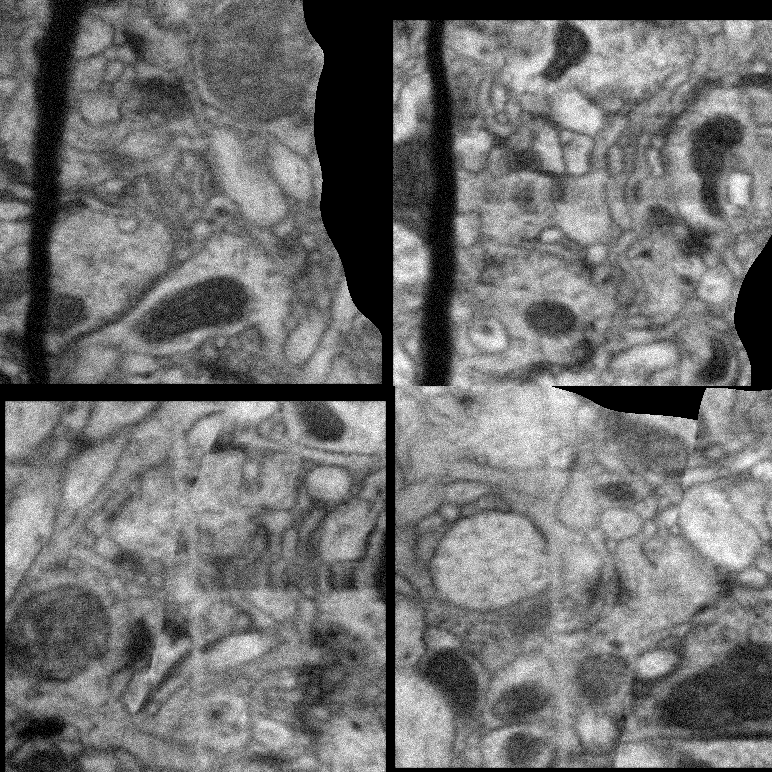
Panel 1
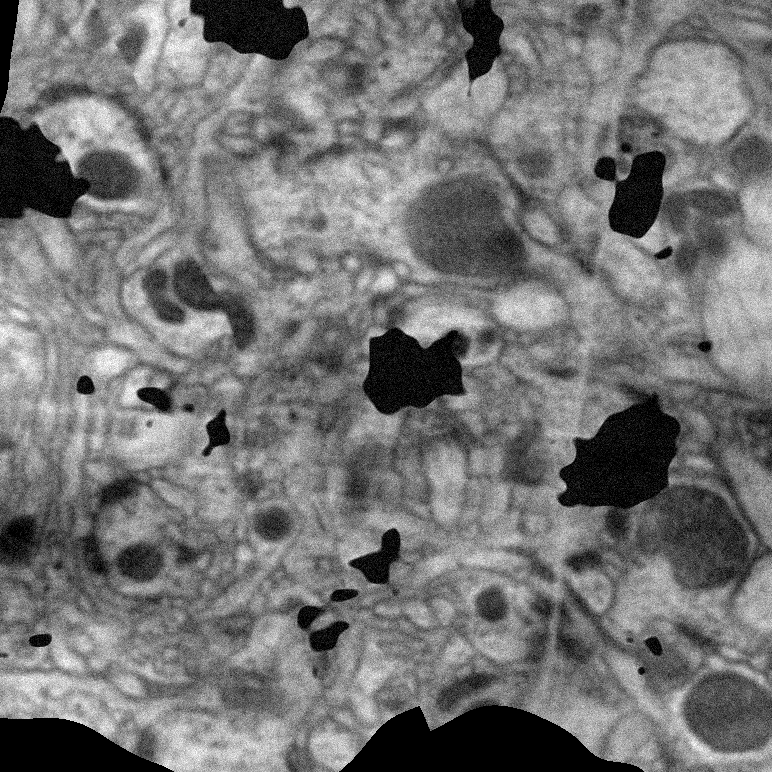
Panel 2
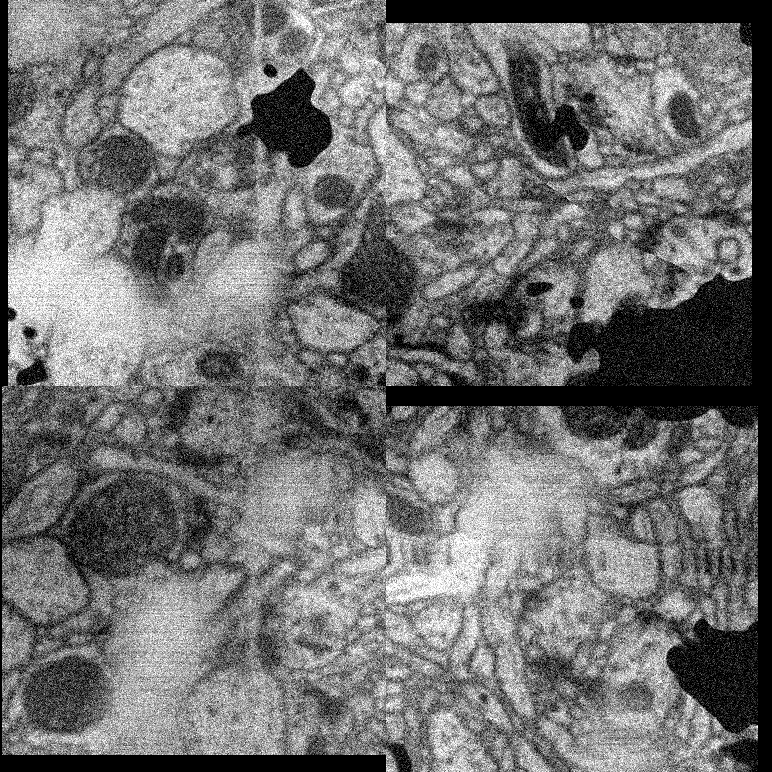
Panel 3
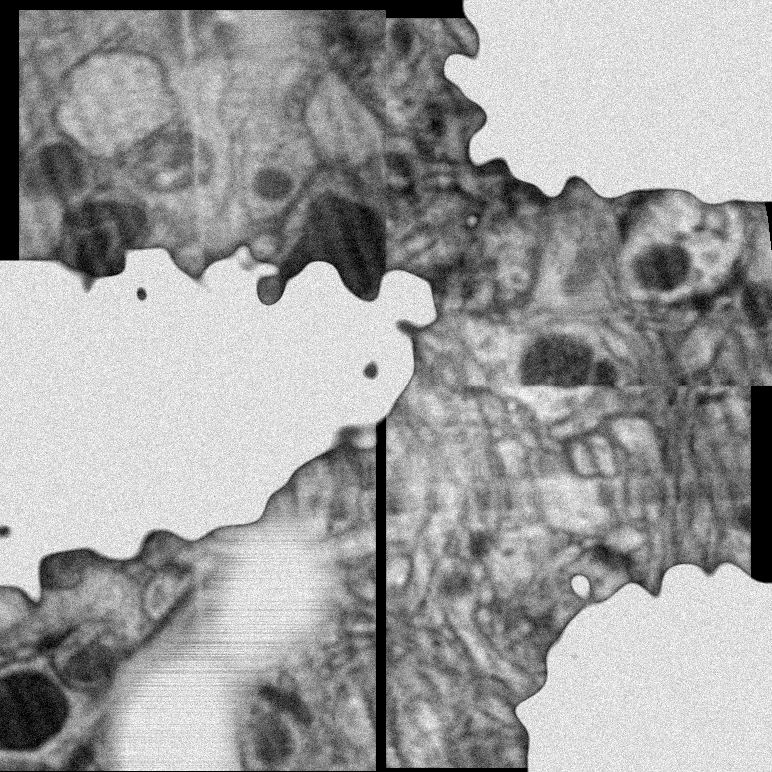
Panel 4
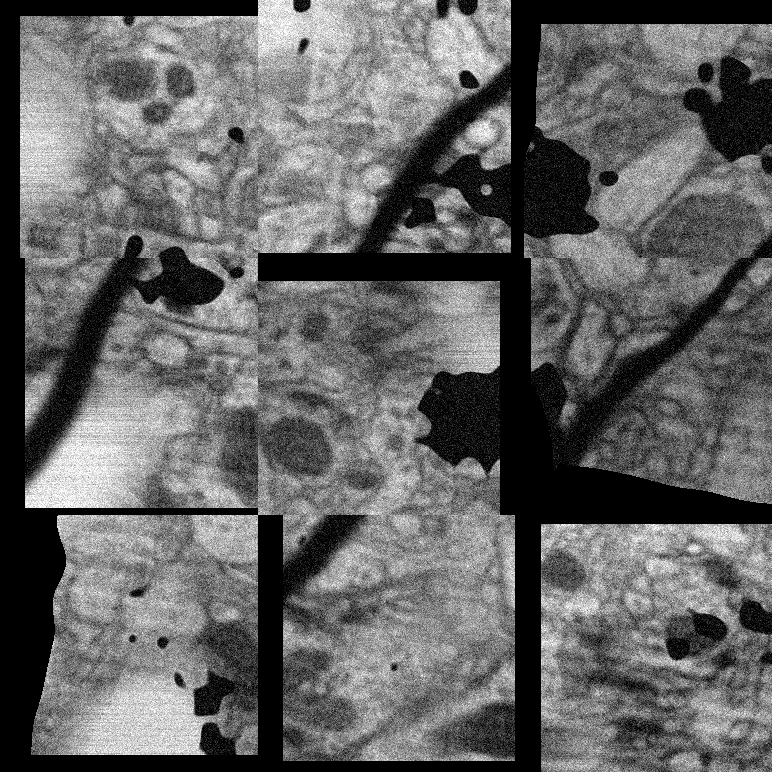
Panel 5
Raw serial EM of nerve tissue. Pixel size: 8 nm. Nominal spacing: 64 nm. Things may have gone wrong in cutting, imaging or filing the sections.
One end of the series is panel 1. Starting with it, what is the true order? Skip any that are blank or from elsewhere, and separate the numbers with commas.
1, 5, 2, 4, 3

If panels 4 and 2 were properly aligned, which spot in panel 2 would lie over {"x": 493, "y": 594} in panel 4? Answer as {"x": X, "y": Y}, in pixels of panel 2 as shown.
{"x": 235, "y": 532}

